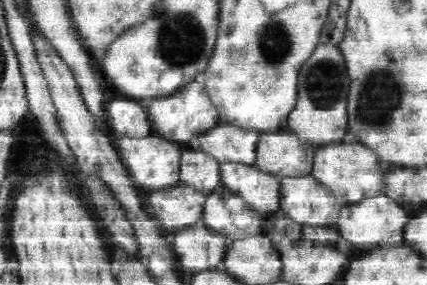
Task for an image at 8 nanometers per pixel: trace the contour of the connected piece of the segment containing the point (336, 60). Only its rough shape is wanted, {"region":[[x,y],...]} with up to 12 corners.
{"region":[[319,44],[302,64],[288,128],[317,147],[348,131],[342,52]]}

